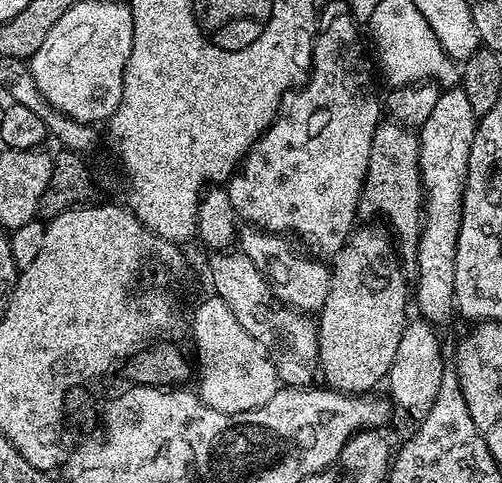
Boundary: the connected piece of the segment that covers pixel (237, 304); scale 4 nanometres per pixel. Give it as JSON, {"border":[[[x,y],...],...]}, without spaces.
{"border":[[[215,252],[210,257],[207,266],[211,269],[211,290],[229,306],[238,323],[266,352],[273,368],[276,369],[280,383],[283,386],[310,387],[314,383],[311,381],[319,374],[319,331],[316,319],[287,305],[286,302],[279,301],[266,276],[259,271],[257,264],[253,264],[253,260],[249,260],[249,256],[242,252]]]}

